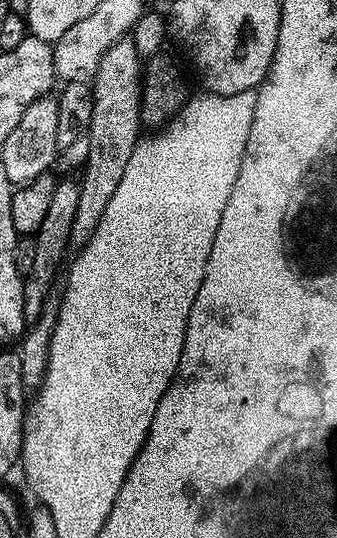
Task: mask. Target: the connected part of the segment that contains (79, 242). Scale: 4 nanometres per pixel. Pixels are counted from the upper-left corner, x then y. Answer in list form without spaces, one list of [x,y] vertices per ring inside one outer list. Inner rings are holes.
[[[121,39],[102,55],[95,73],[90,78],[93,93],[93,115],[90,116],[86,130],[88,136],[88,158],[84,161],[84,178],[79,178],[80,198],[78,199],[78,211],[74,215],[74,227],[70,227],[69,246],[79,251],[84,248],[90,239],[106,211],[106,203],[118,191],[118,183],[122,183],[122,171],[126,171],[126,163],[130,163],[130,155],[134,151],[137,141],[141,140],[142,122],[140,119],[140,87],[142,84],[142,58],[134,47],[131,39]]]

